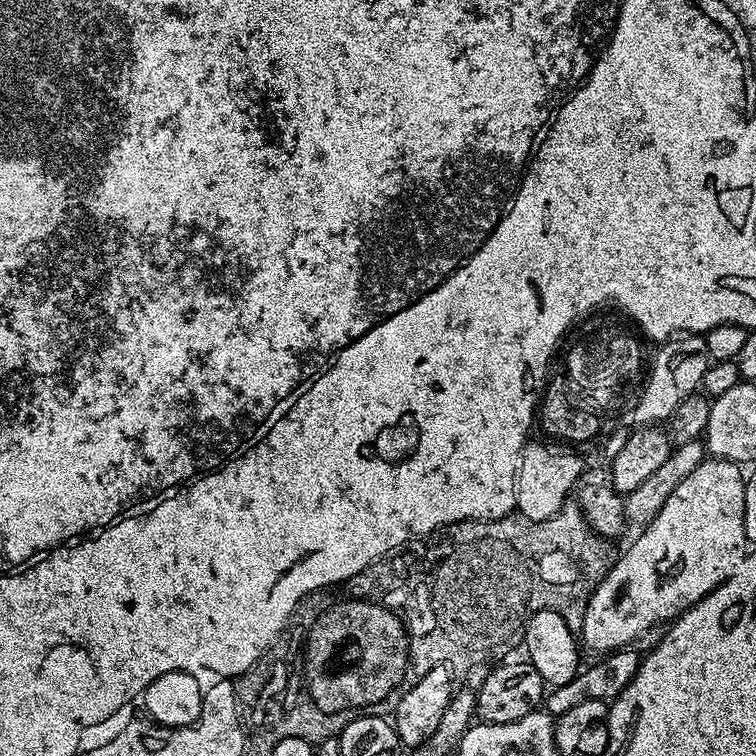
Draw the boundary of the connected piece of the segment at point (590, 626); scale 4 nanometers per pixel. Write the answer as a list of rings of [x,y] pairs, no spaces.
[[[705,458],[682,482],[655,516],[643,525],[644,533],[615,557],[614,563],[604,575],[599,586],[588,597],[584,621],[579,635],[585,649],[593,648],[596,654],[615,652],[618,648],[635,645],[636,639],[647,628],[663,625],[681,616],[706,594],[710,594],[722,582],[742,566],[748,556],[750,545],[744,533],[744,482],[746,479],[741,465],[728,460]]]

